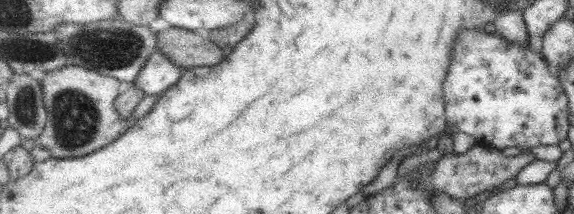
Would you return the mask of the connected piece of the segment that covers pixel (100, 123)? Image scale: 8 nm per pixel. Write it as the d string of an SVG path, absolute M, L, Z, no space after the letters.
M66 65L41 76L41 82L49 118L38 144L50 150L52 157L78 158L92 154L118 140L138 122L131 115L122 117L118 113L118 96L126 86L118 78L82 66Z

